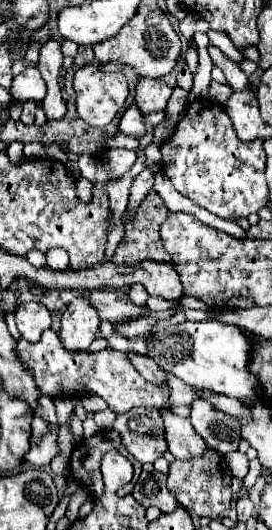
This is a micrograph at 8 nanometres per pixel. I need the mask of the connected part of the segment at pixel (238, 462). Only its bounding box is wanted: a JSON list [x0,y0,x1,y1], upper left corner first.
[226,450,248,480]

